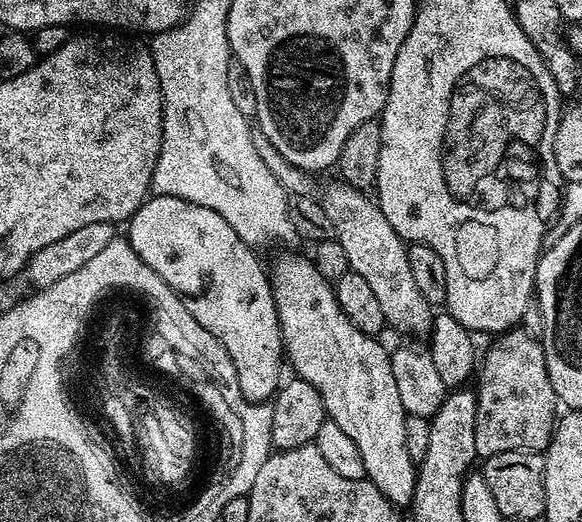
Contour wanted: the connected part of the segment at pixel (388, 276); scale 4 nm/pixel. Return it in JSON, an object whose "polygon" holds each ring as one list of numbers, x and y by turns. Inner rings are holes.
{"polygon":[[335,181,330,191,320,195,320,202,328,217,332,217,334,239,344,247,349,270,360,273,360,277,368,281,376,301,380,301,387,324,398,331,407,331,410,337,429,336,435,308,420,294,408,266,407,244,398,236,396,229,388,225,388,217,384,217,377,202,367,192,357,191,341,181]]}

